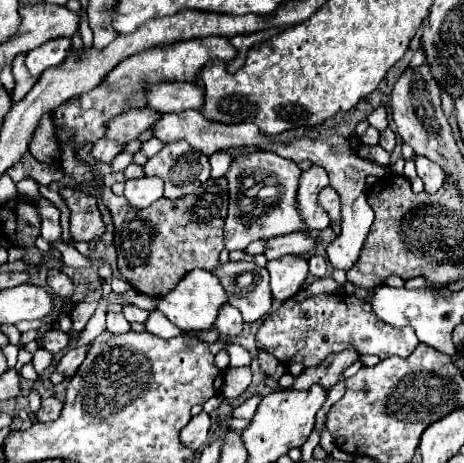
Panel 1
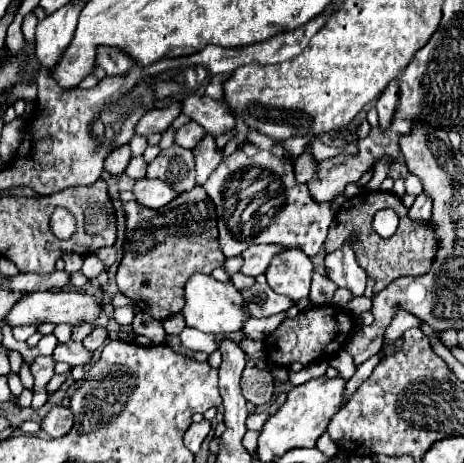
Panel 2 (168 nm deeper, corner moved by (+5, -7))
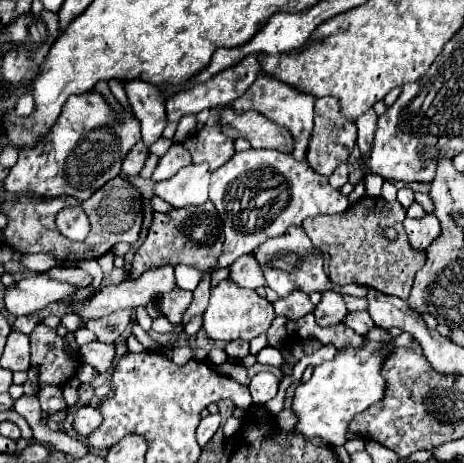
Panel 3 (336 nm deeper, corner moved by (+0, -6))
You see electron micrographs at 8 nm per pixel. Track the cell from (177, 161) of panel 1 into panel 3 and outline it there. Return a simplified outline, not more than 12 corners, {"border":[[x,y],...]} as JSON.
{"border":[[173,144],[159,160],[153,180],[171,178],[179,168],[191,164],[183,144]]}

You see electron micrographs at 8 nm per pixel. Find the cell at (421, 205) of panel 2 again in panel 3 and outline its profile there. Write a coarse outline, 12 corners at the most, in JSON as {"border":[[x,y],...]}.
{"border":[[405,218],[405,230],[415,250],[427,252],[439,238],[439,220]]}

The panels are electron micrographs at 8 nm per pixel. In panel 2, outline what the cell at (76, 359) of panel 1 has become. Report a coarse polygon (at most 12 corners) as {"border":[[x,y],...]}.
{"border":[[106,327],[96,329],[82,341],[88,351],[102,347]]}

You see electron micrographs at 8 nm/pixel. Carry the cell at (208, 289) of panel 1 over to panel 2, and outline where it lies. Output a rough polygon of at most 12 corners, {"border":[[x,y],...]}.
{"border":[[192,275],[180,315],[204,333],[234,333],[248,319],[232,283]]}

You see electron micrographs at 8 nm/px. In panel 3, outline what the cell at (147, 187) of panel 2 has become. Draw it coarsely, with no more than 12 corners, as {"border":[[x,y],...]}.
{"border":[[189,164],[155,194],[175,208],[209,200],[207,164]]}

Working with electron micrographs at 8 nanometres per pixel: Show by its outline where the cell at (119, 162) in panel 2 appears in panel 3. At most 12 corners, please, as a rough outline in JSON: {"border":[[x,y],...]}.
{"border":[[143,142],[131,148],[123,160],[123,174],[137,176],[149,148]]}

